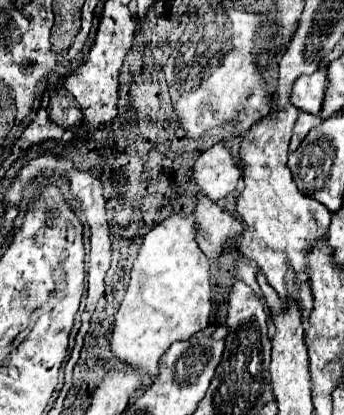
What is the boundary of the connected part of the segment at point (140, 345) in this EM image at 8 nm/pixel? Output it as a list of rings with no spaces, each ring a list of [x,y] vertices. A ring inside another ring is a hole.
[[[171,215],[159,225],[155,225],[147,235],[139,249],[137,259],[133,261],[133,271],[129,279],[127,293],[121,301],[117,319],[115,319],[115,331],[111,337],[111,349],[113,353],[123,359],[125,363],[131,363],[133,367],[139,367],[145,375],[151,379],[157,377],[157,365],[167,347],[175,341],[185,341],[197,331],[205,329],[209,325],[211,317],[211,265],[209,259],[203,255],[203,251],[197,245],[197,223],[195,215]]]

